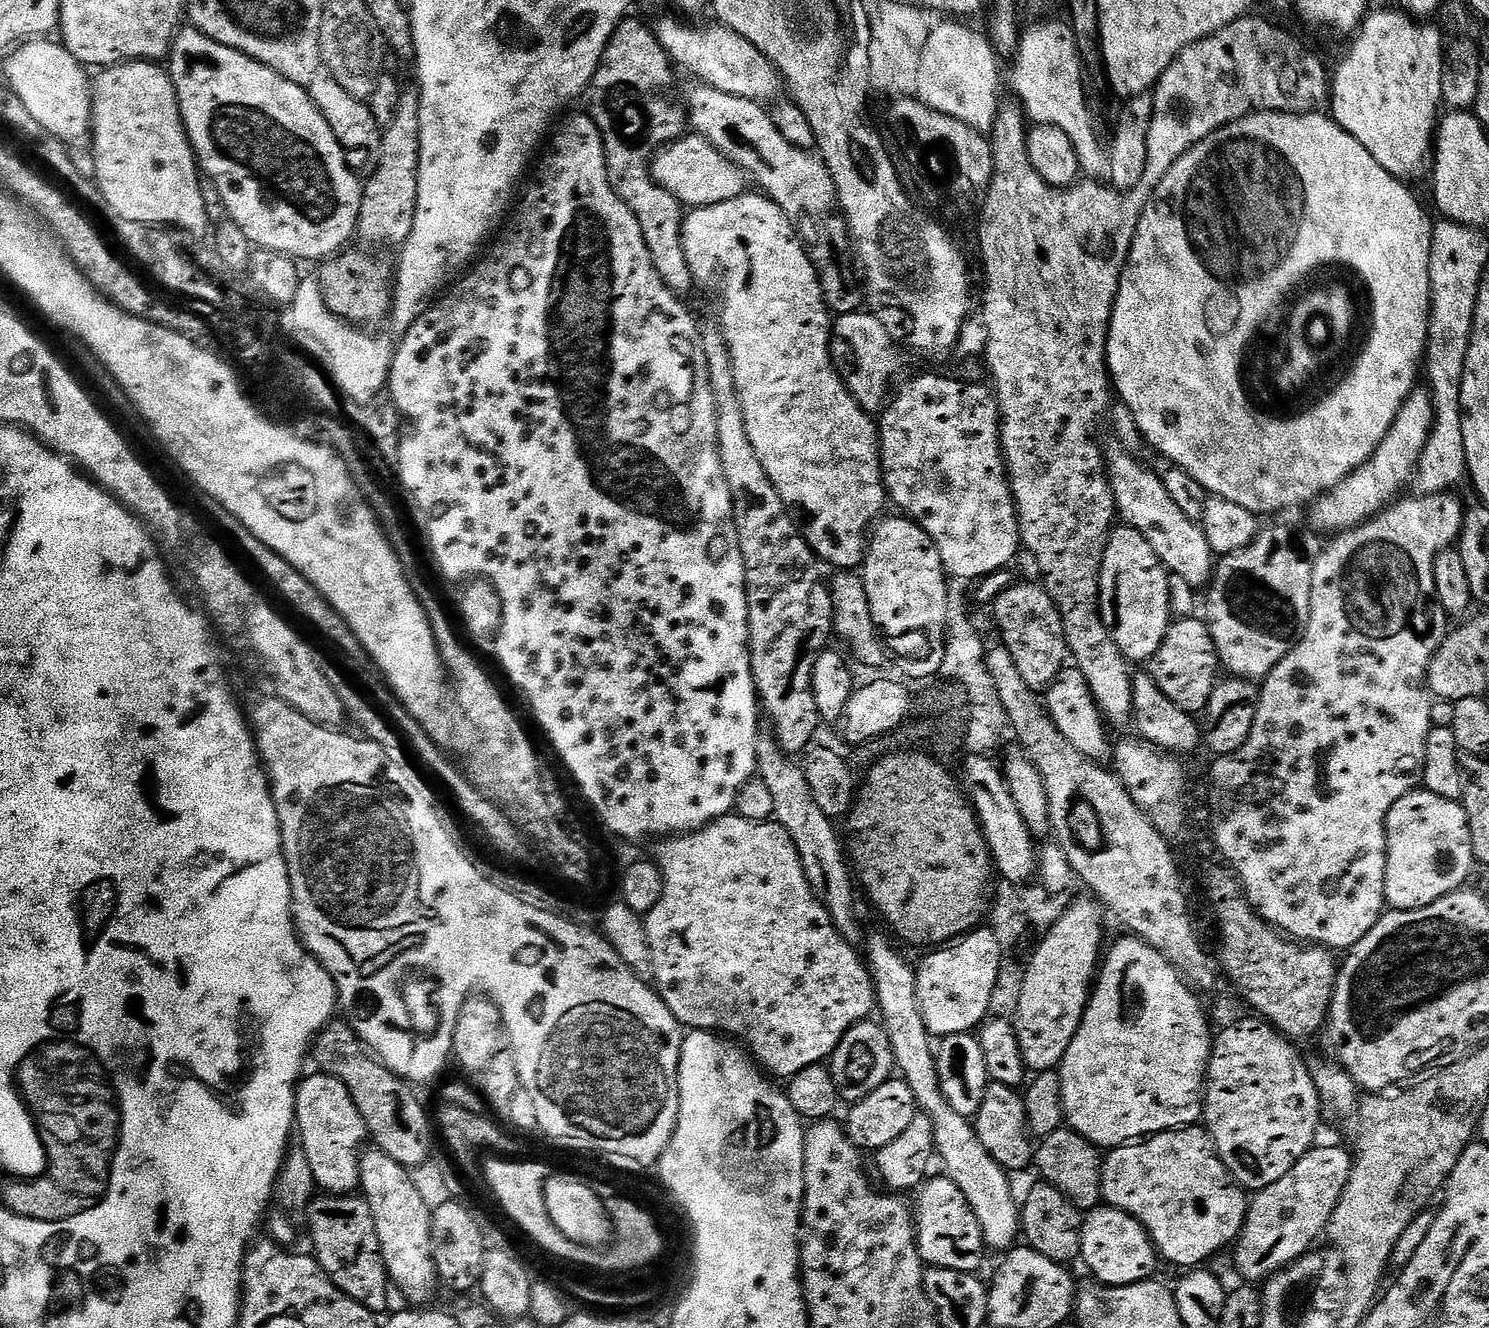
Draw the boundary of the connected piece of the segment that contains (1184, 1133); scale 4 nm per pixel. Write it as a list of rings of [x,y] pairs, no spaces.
[[[1181,1126],[1139,1142],[1125,1142],[1103,1157],[1100,1169],[1102,1200],[1109,1208],[1117,1208],[1140,1223],[1165,1261],[1177,1264],[1180,1270],[1192,1270],[1205,1263],[1207,1256],[1233,1243],[1240,1234],[1244,1216],[1249,1210],[1245,1189],[1237,1186],[1228,1174],[1228,1167],[1216,1155],[1212,1137],[1200,1126]]]

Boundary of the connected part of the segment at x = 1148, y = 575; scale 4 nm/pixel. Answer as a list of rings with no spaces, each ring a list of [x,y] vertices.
[[[1120,526],[1109,535],[1108,549],[1104,552],[1104,564],[1100,570],[1110,570],[1114,576],[1120,576],[1120,580],[1118,580],[1120,584],[1114,586],[1114,588],[1118,588],[1120,608],[1112,608],[1112,610],[1120,610],[1120,612],[1118,612],[1118,616],[1112,616],[1112,618],[1106,618],[1105,620],[1120,620],[1122,626],[1140,624],[1142,628],[1146,628],[1146,630],[1140,630],[1142,634],[1132,634],[1128,646],[1126,646],[1126,642],[1118,642],[1116,644],[1118,650],[1122,650],[1129,661],[1151,661],[1152,657],[1155,656],[1158,649],[1160,649],[1160,643],[1163,642],[1164,635],[1168,632],[1168,625],[1170,623],[1168,603],[1172,600],[1172,592],[1168,589],[1168,580],[1170,581],[1168,569],[1165,568],[1164,563],[1158,558],[1158,554],[1154,554],[1154,546],[1150,546],[1150,542],[1146,542],[1146,538],[1141,532],[1127,526]]]

